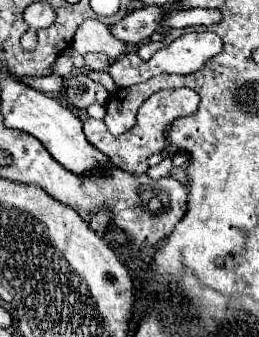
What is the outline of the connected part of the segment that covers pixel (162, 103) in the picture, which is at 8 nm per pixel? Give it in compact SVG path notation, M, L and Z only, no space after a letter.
M175 88L175 90L163 90L163 92L155 92L151 98L147 98L143 102L143 106L139 108L137 114L137 122L135 126L125 132L123 136L113 136L103 120L95 120L95 118L87 118L83 122L83 132L85 138L97 148L101 150L105 156L109 156L111 162L115 162L119 168L129 170L131 174L143 174L147 172L147 158L153 154L161 154L161 150L165 148L165 132L169 128L169 124L181 116L191 116L195 114L195 110L199 110L199 94L195 94L195 90L189 88Z

